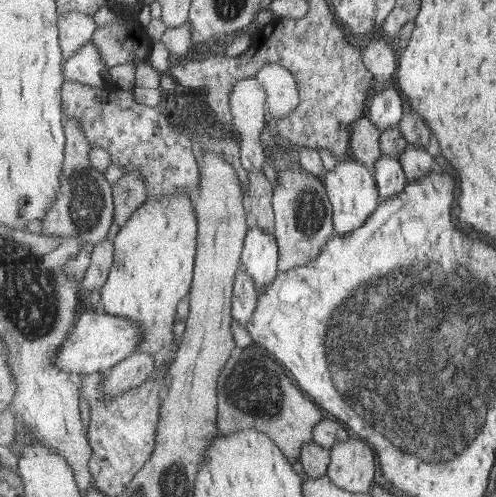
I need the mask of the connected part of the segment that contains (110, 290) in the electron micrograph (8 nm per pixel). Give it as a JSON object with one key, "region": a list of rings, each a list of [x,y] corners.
{"region":[[[184,192],[166,196],[163,200],[148,198],[139,210],[134,212],[128,223],[120,228],[114,240],[114,264],[101,290],[101,302],[106,313],[126,316],[144,326],[144,339],[138,345],[138,353],[146,353],[156,359],[156,370],[160,370],[162,366],[171,366],[179,352],[174,324],[178,304],[191,294],[197,261],[199,223],[194,208],[194,202],[188,196],[184,196]]]}

